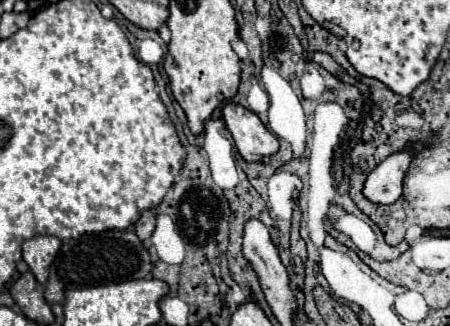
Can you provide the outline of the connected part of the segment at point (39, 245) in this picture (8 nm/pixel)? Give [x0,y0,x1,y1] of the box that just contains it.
[23,235,61,283]

